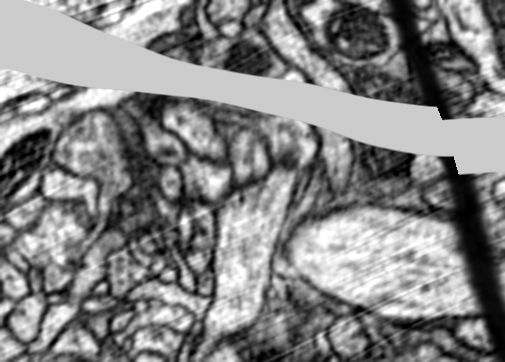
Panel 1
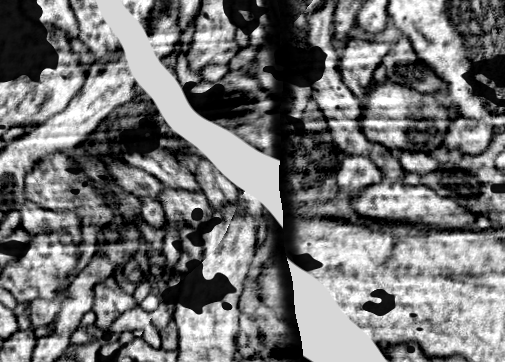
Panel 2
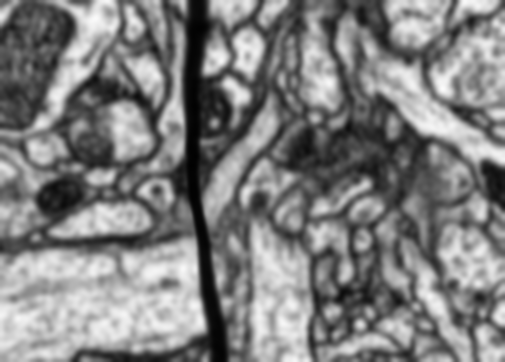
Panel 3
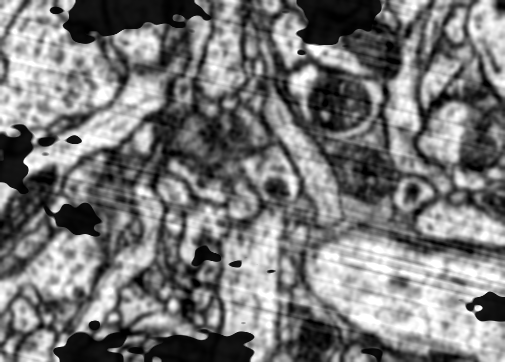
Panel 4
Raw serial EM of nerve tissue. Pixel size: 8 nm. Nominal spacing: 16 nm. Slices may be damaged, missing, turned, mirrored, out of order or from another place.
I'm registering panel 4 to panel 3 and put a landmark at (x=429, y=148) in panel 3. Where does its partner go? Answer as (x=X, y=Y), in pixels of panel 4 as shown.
(x=106, y=158)

